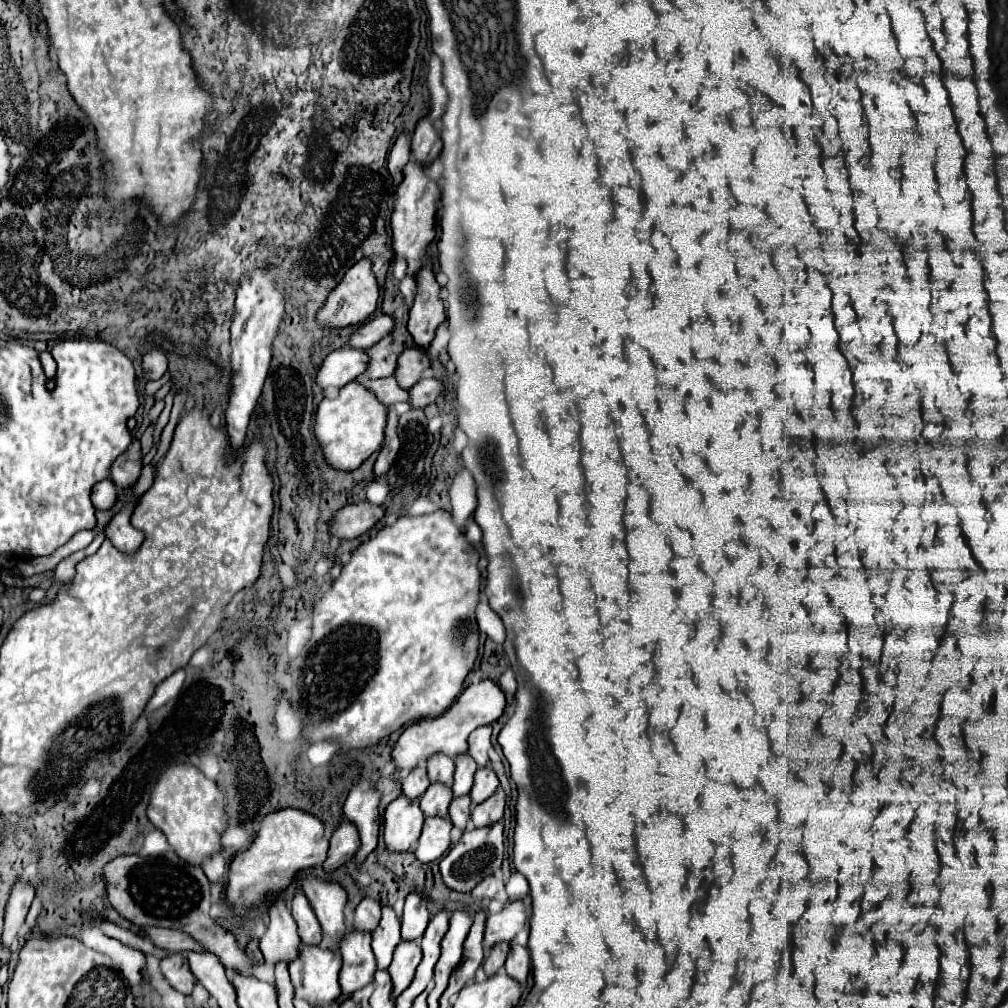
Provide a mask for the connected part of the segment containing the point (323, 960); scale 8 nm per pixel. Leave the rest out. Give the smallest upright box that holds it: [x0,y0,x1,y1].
[289,943,341,1005]

